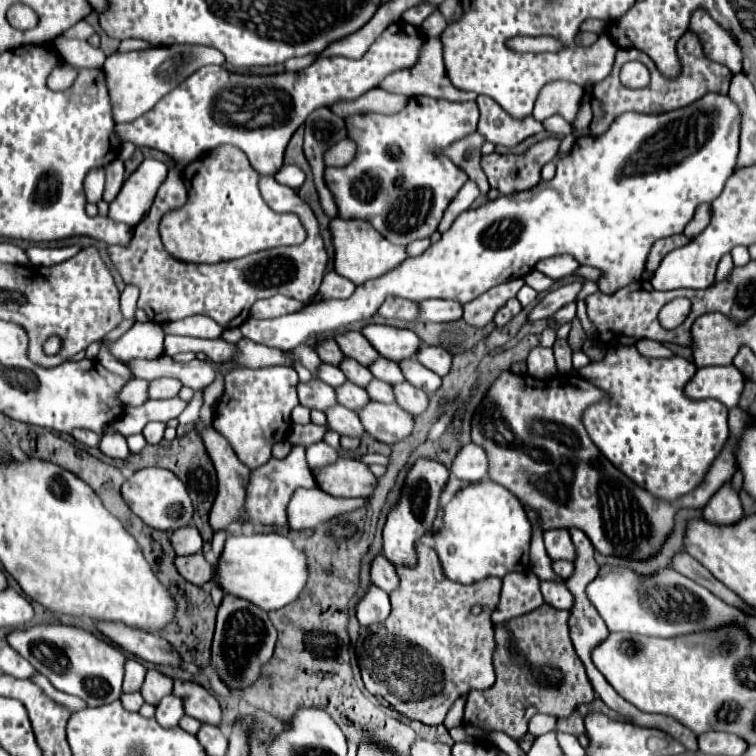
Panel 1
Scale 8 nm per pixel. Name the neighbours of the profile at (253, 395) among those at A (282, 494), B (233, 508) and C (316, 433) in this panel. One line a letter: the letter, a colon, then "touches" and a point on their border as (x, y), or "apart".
A: touches (261, 465)
B: touches (230, 447)
C: touches (288, 430)

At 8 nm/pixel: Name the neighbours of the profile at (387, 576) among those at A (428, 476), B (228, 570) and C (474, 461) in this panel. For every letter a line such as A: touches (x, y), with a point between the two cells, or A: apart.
A: touches (388, 558)
B: apart
C: apart

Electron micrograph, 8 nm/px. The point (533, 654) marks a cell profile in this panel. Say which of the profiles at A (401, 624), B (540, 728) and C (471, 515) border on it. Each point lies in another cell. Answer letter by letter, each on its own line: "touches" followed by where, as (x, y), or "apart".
A: touches (494, 645)
B: touches (539, 713)
C: touches (515, 571)

